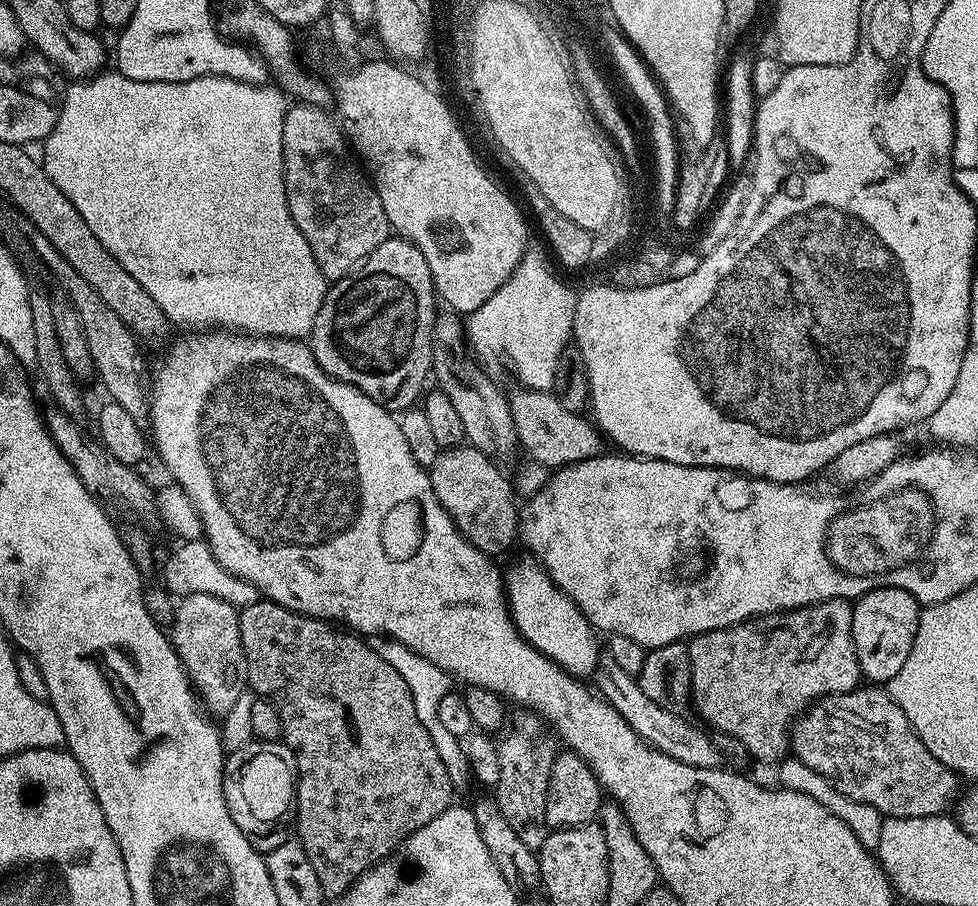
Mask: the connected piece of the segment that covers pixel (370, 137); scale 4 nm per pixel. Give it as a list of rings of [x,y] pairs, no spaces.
[[[383,59],[373,64],[361,62],[349,67],[344,70],[348,72],[342,73],[336,81],[331,81],[335,115],[342,121],[342,131],[355,155],[366,168],[368,163],[367,171],[376,186],[382,210],[386,210],[389,225],[395,231],[397,228],[400,231],[397,233],[403,239],[422,250],[422,258],[426,258],[426,266],[430,266],[437,297],[443,303],[445,300],[453,312],[471,314],[507,282],[523,258],[529,243],[524,216],[519,206],[488,177],[487,170],[476,161],[447,102],[434,89],[427,88],[414,73],[407,72],[404,69],[407,67],[391,59]]]

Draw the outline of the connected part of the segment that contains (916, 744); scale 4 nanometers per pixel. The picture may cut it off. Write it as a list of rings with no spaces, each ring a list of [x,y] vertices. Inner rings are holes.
[[[857,686],[851,692],[821,696],[796,717],[790,729],[790,752],[811,770],[828,779],[834,789],[846,798],[874,806],[884,818],[940,816],[947,813],[944,812],[947,808],[949,811],[953,807],[962,788],[961,777],[942,766],[942,762],[938,762],[938,758],[926,750],[922,738],[918,738],[906,714],[902,714],[902,710],[880,686]]]

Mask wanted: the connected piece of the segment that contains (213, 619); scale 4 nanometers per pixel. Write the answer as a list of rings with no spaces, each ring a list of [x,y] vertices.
[[[210,594],[183,597],[176,604],[176,617],[170,625],[170,639],[186,670],[188,681],[204,705],[204,711],[216,718],[224,717],[246,691],[248,679],[248,663],[244,657],[237,608]]]

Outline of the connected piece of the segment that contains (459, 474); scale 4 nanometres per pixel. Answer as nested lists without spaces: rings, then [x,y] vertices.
[[[459,446],[443,449],[430,469],[432,489],[438,502],[446,510],[446,514],[456,523],[456,528],[468,543],[493,558],[499,557],[499,552],[506,551],[512,543],[515,545],[518,540],[518,504],[516,508],[518,496],[514,491],[513,481],[509,477],[507,480],[499,468],[501,467],[497,461],[491,460],[477,448]]]

